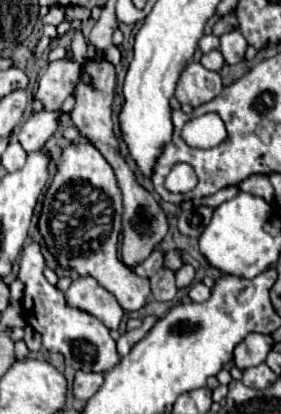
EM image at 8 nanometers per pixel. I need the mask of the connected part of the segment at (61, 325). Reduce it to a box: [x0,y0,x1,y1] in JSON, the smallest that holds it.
[18,244,120,374]

